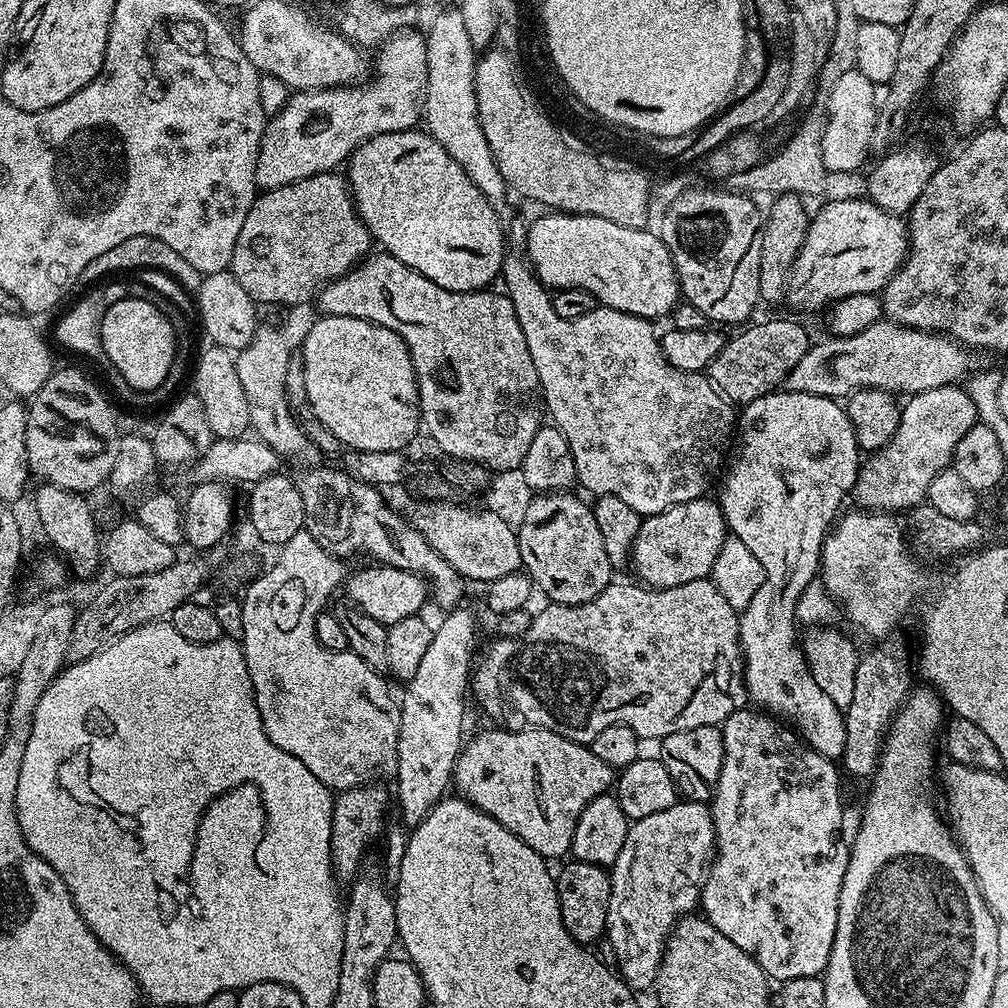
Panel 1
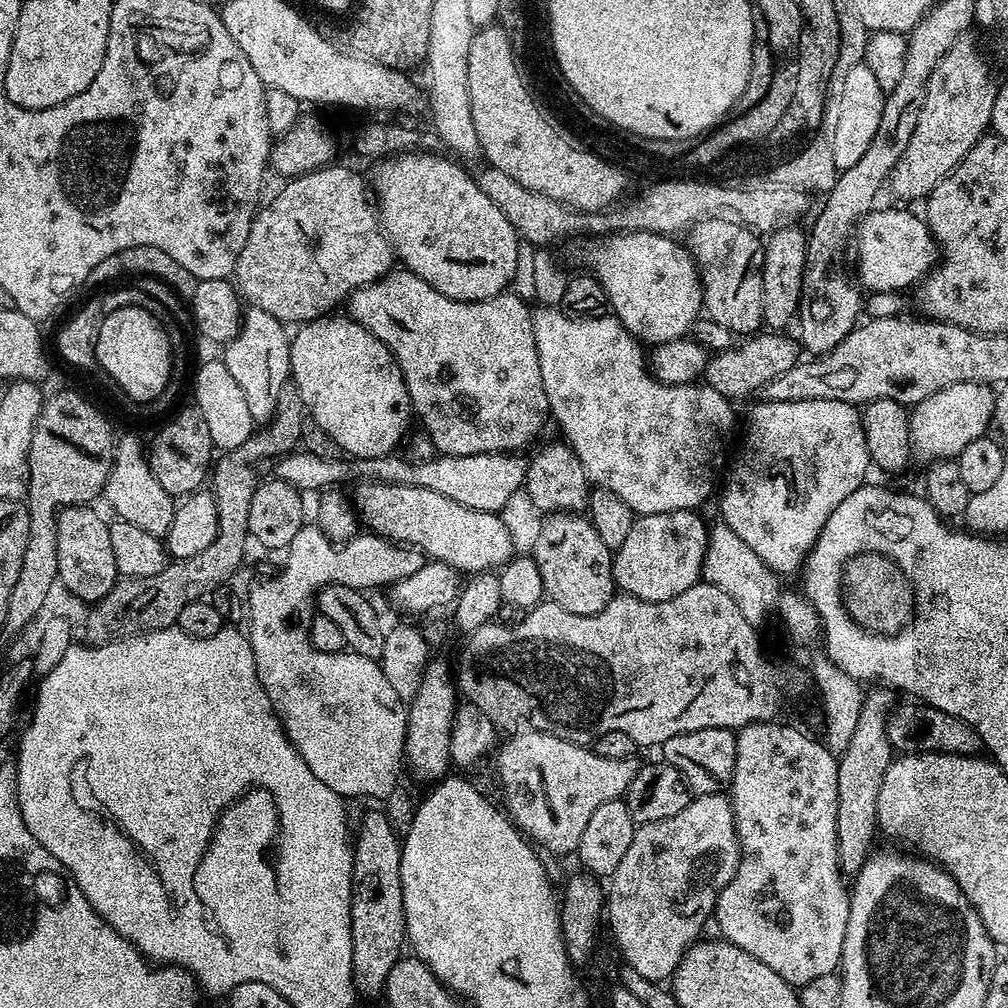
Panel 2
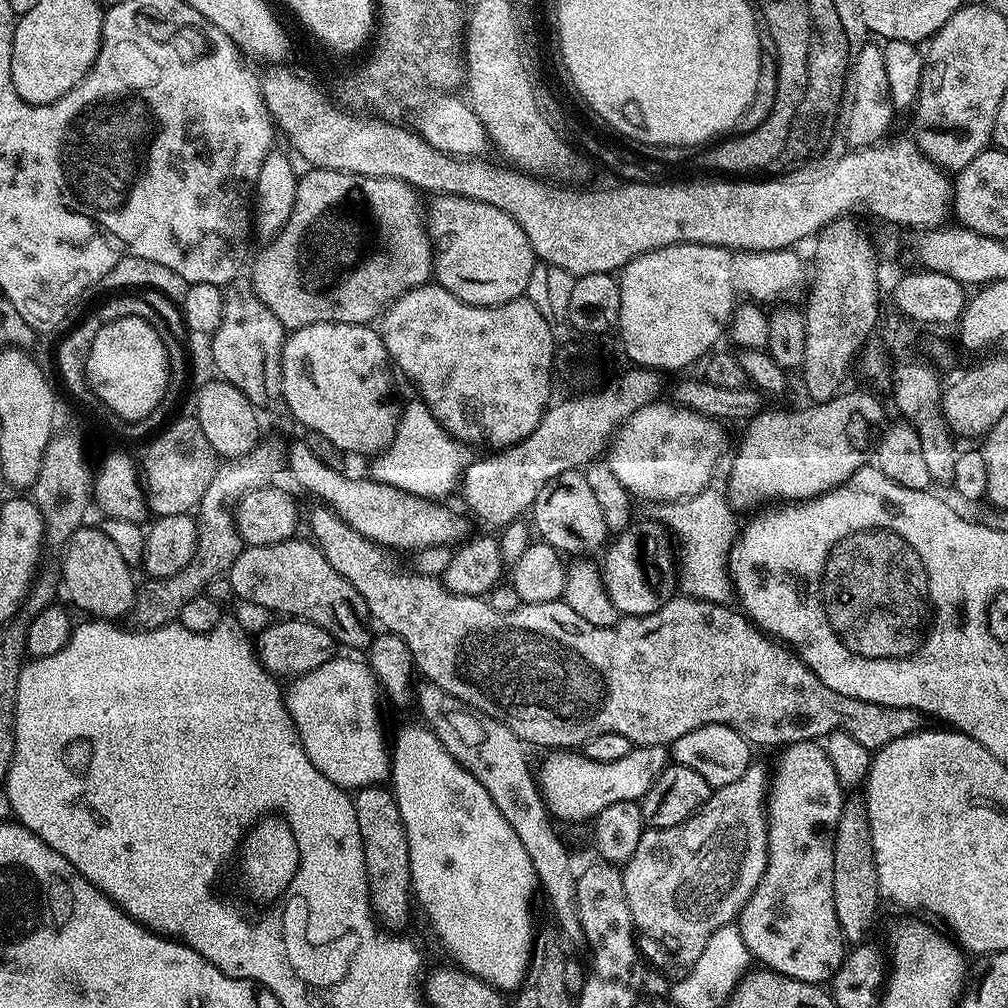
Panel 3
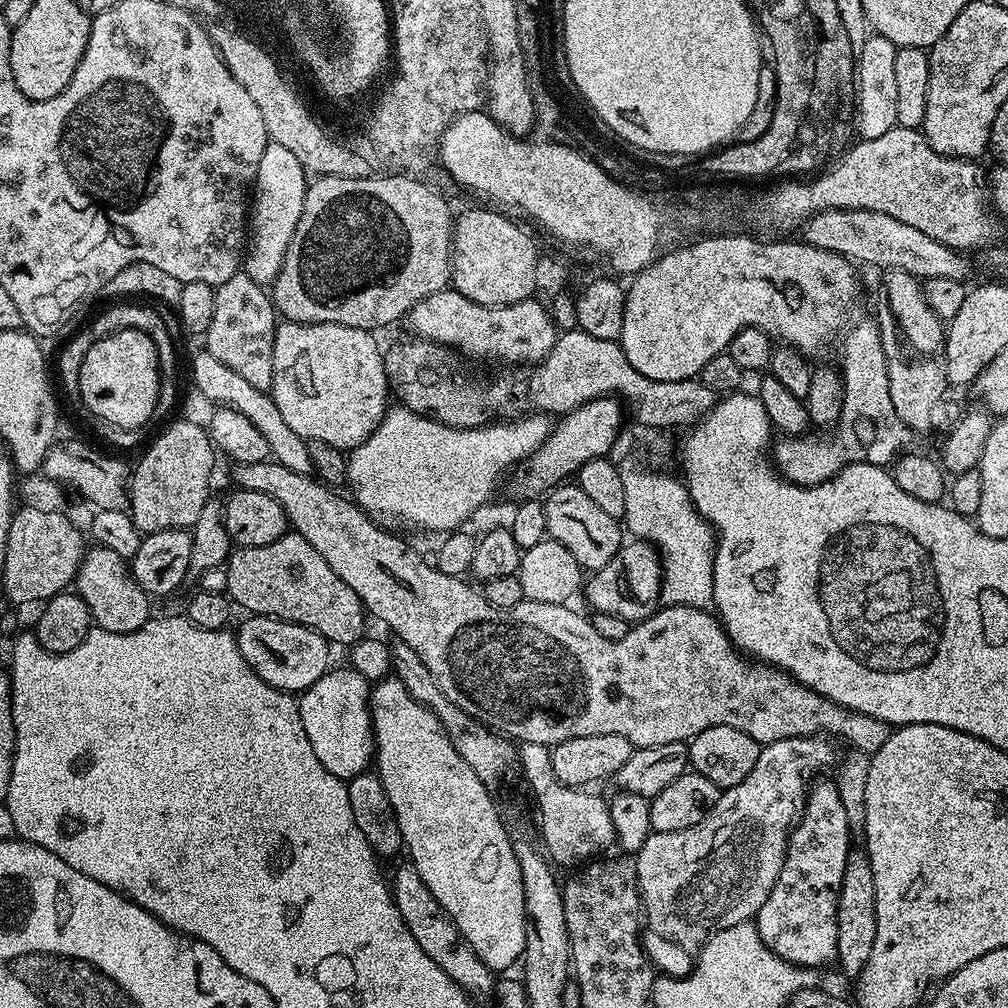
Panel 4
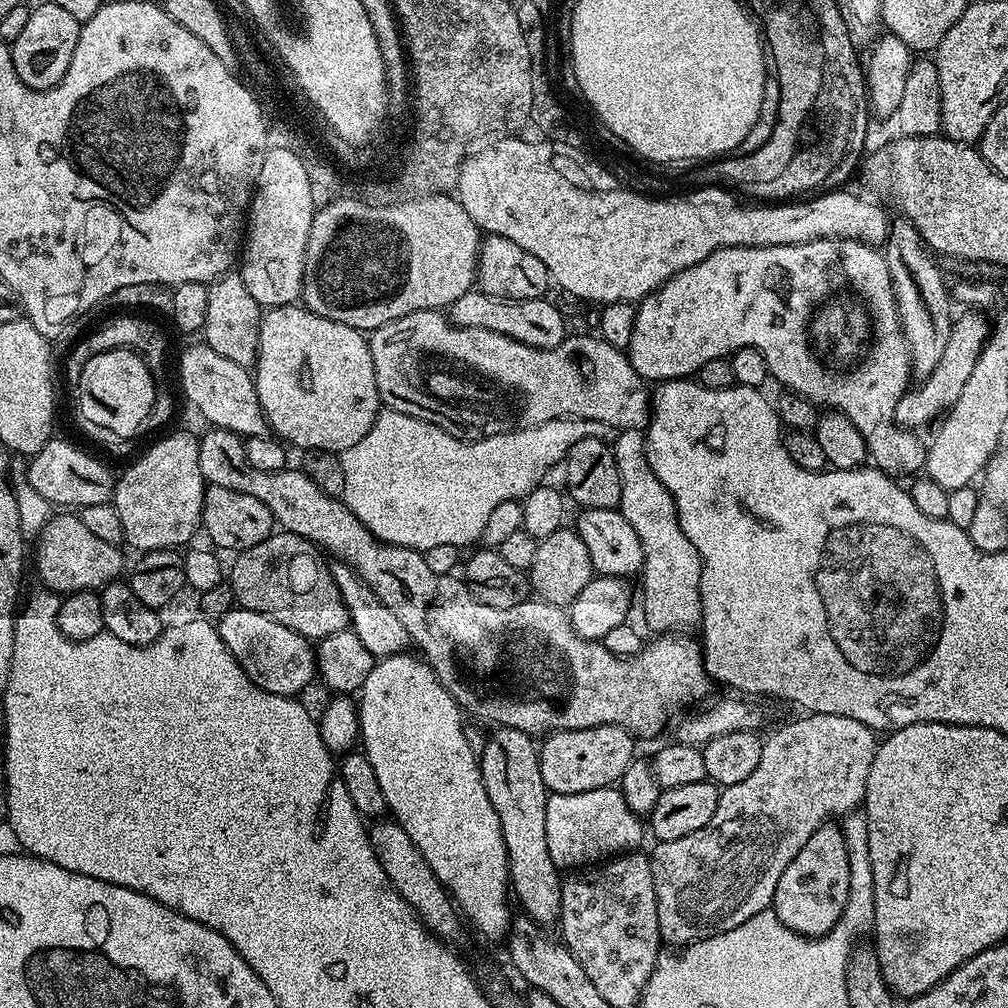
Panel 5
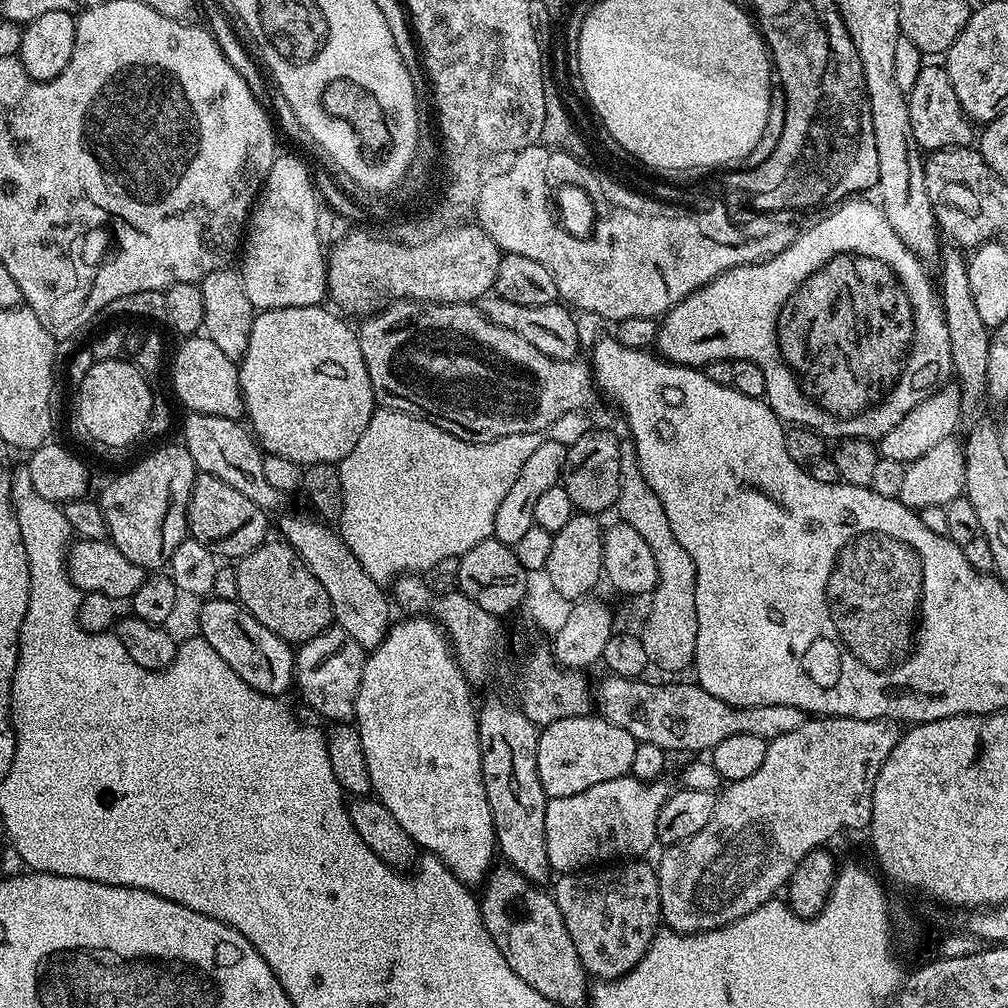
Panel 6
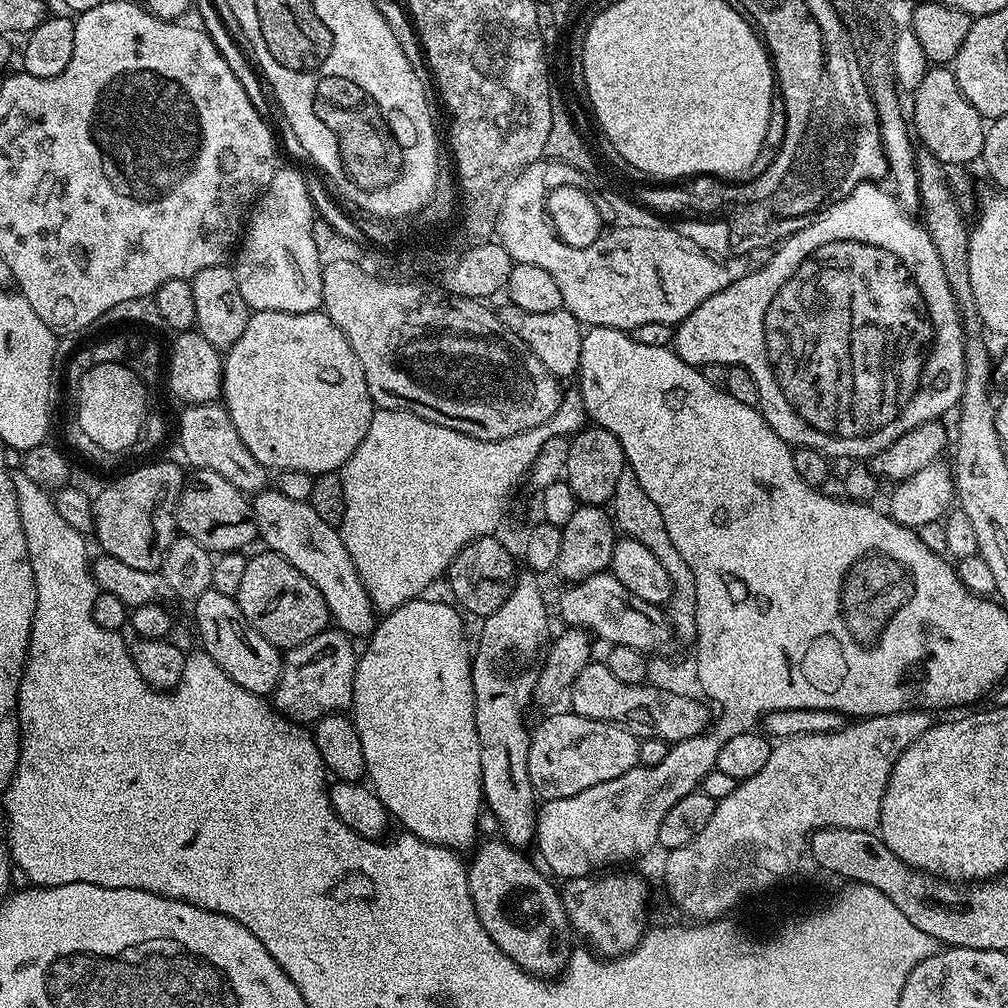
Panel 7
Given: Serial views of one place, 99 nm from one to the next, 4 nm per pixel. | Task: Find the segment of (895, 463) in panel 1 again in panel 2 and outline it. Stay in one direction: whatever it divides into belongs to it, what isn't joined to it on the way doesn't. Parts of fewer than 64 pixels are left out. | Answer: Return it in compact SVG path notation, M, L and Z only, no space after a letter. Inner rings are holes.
M962 382L954 386L946 386L946 390L938 390L938 394L930 394L920 404L911 409L908 417L912 446L911 455L923 462L951 460L959 457L970 442L989 431L996 410L996 392L987 384Z

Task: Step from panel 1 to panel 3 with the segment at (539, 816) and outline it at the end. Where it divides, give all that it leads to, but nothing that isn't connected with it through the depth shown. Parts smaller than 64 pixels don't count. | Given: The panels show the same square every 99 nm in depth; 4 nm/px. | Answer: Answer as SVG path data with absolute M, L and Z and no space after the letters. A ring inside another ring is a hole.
M649 744L647 746L633 746L630 750L630 754L626 754L626 758L618 758L618 762L594 762L586 755L581 754L576 750L552 750L547 753L548 756L544 760L544 765L541 766L540 772L538 768L538 789L540 791L541 797L543 799L545 807L548 809L549 813L557 821L560 820L588 820L591 821L596 815L602 810L606 810L606 806L614 806L614 802L626 802L627 800L640 801L646 794L646 790L655 782L658 778L658 774L667 768L670 763L670 752L667 747L663 744Z

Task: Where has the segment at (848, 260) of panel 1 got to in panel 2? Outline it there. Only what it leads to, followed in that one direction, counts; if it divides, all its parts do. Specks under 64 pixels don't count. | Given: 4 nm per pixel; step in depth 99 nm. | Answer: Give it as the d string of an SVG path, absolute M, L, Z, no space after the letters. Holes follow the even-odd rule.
M907 207L884 208L873 210L860 221L858 225L858 240L860 236L860 276L858 280L869 293L873 292L897 292L902 288L908 288L912 283L923 281L929 272L933 271L938 264L938 249L936 239L928 228L927 223L919 215L907 212Z

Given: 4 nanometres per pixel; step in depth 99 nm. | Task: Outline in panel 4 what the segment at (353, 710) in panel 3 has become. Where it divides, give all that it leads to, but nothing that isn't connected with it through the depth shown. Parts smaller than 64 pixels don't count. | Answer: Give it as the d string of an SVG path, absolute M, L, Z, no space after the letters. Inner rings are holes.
M351 666L333 667L299 697L302 730L318 754L318 762L342 781L369 771L374 760L374 733L370 711L370 684Z

